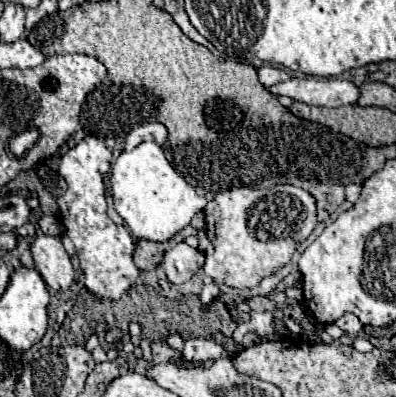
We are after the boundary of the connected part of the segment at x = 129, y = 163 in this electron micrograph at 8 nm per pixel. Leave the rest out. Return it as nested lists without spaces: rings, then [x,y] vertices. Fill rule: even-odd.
[[[148,141],[120,153],[112,165],[110,185],[116,211],[136,239],[168,241],[186,225],[190,225],[192,217],[206,205],[206,199],[196,195],[194,187],[172,169],[162,149]]]

